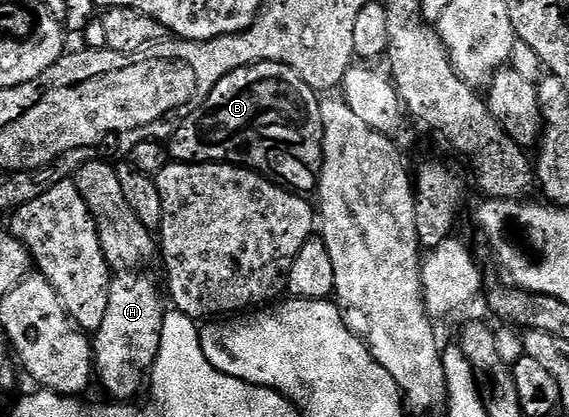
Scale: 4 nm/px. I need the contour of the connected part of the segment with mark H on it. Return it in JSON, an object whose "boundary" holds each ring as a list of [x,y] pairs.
{"boundary":[[[115,273],[111,277],[108,312],[104,312],[104,321],[92,334],[96,378],[114,397],[111,399],[134,400],[138,393],[143,393],[149,372],[160,352],[163,317],[158,286],[148,275]]]}

